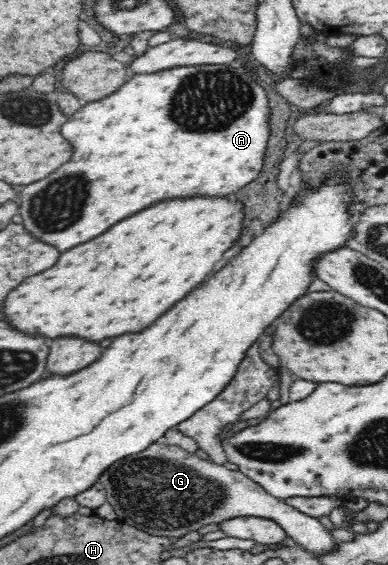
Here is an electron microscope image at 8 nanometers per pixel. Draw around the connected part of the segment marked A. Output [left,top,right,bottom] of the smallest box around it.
[18,64,270,251]

